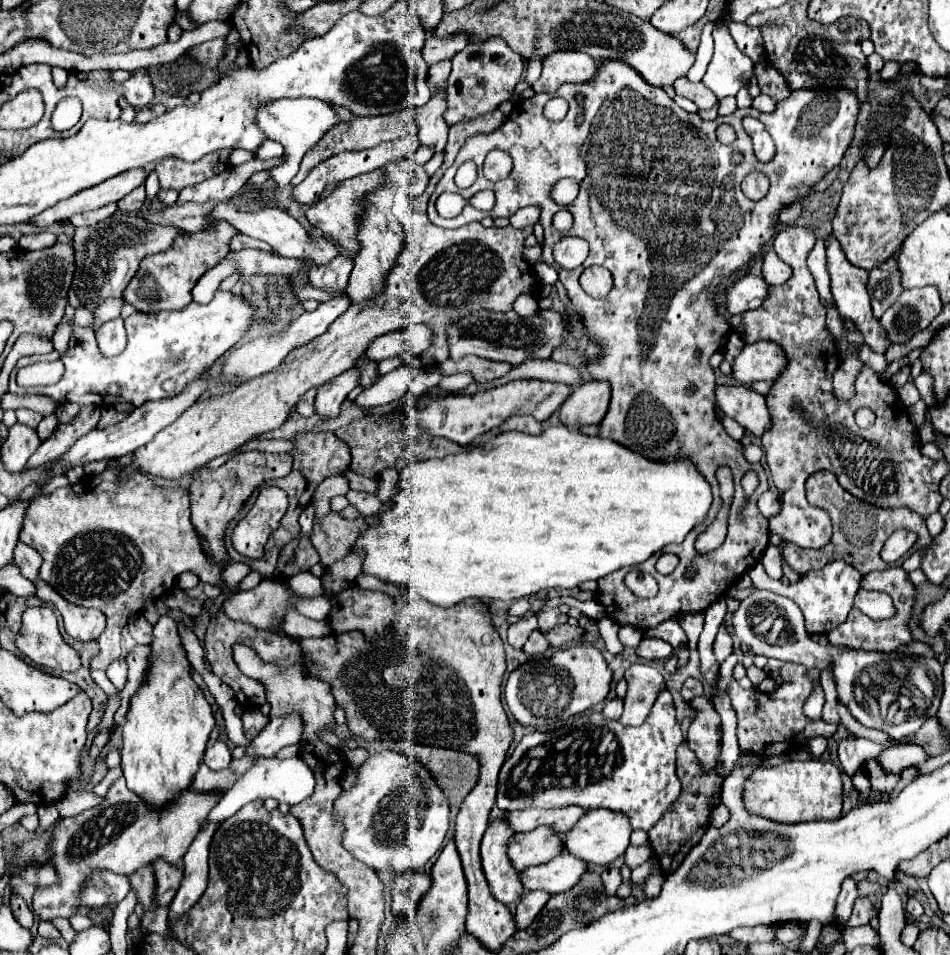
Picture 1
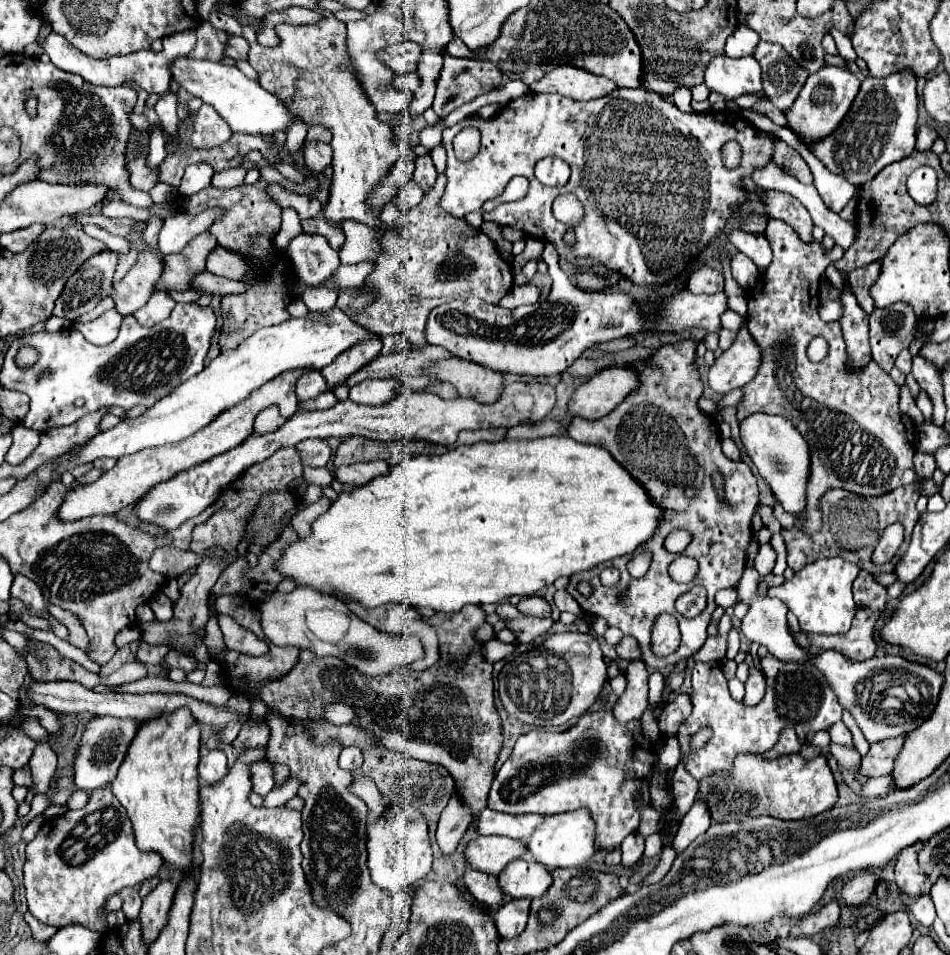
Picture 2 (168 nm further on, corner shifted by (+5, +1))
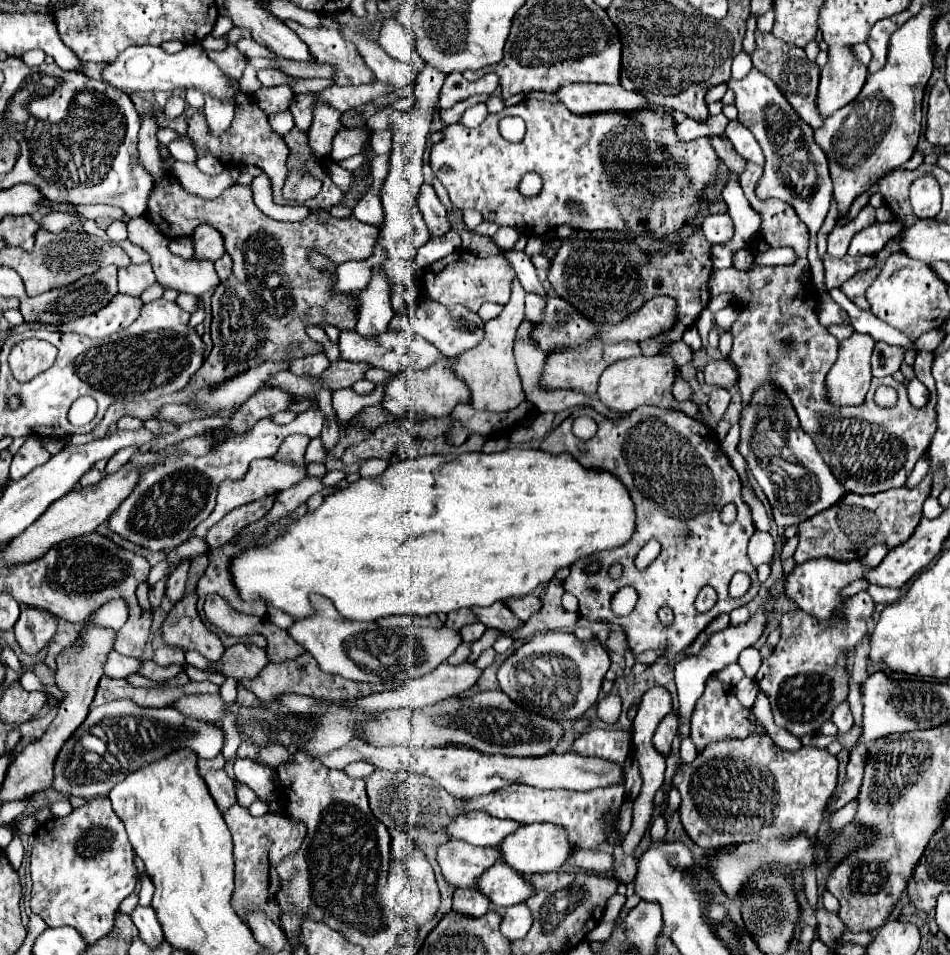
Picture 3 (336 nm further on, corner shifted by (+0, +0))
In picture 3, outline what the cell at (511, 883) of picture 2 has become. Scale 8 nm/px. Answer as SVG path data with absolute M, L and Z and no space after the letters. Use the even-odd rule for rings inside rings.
M500 863L486 869L474 881L472 889L484 893L498 907L510 907L522 903L528 899L528 893L532 893L532 885L528 885L528 881L520 877L520 873L512 873L508 865L500 865Z

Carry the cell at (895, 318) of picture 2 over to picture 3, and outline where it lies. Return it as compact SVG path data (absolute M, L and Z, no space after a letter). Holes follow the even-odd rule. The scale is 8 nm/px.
M876 343L872 353L872 377L886 377L900 369L904 361L904 353L900 349L888 347L884 343Z

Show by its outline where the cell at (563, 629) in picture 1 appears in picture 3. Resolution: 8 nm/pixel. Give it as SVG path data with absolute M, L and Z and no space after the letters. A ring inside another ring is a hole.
M494 603L490 607L472 607L472 613L480 623L484 623L488 629L500 629L500 631L512 631L514 627L522 625L520 619L514 617L514 613L502 603Z

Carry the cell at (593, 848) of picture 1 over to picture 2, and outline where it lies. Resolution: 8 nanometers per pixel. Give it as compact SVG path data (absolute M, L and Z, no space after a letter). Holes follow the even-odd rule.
M587 808L547 816L547 820L531 836L527 846L529 846L531 858L541 862L549 870L561 868L561 866L585 866L585 862L589 862L599 852L599 848L597 848L597 824Z

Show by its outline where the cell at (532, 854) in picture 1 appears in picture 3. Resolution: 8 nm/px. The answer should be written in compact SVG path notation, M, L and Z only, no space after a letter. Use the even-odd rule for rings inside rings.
M450 839L438 847L436 859L446 883L454 887L468 887L478 873L484 873L488 865L496 863L496 847L472 847L464 841Z

